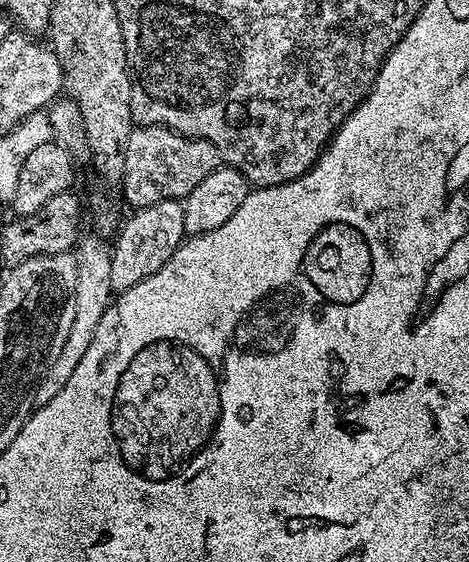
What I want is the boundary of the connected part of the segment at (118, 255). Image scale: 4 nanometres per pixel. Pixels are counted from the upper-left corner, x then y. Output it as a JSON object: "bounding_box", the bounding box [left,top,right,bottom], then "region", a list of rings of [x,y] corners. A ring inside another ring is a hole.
{"bounding_box":[110,198,185,292],"region":[[[171,198],[158,200],[158,204],[150,204],[141,210],[132,210],[123,219],[122,225],[114,235],[114,245],[110,256],[110,288],[113,292],[134,288],[146,276],[154,276],[170,256],[185,241],[184,204],[183,201]]]}

